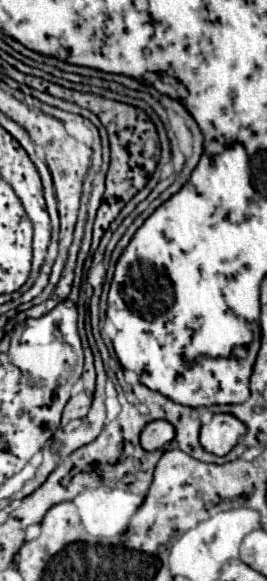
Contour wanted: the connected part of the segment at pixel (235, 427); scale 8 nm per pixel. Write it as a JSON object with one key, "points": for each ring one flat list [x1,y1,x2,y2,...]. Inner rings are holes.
{"points":[[220,413,214,415,210,423,200,429,200,443,212,455,226,455,238,443,238,439,246,433,246,425,234,415]]}

